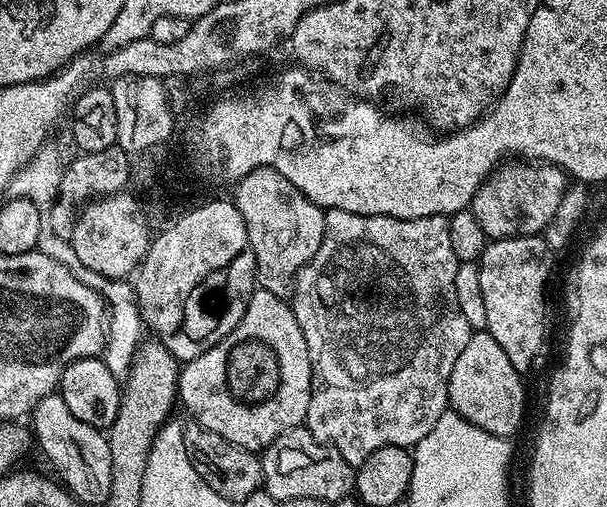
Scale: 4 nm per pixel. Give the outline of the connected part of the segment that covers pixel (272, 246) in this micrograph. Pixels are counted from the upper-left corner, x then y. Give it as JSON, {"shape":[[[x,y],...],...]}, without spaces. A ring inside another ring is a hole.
{"shape":[[[264,164],[246,174],[244,178],[240,178],[234,187],[236,190],[233,201],[247,221],[247,233],[255,253],[259,256],[260,267],[266,273],[268,270],[275,278],[293,277],[294,279],[302,271],[317,252],[317,248],[321,248],[321,240],[327,223],[324,207],[314,198],[308,198],[296,183],[295,186],[281,171],[274,170],[271,164]]]}

